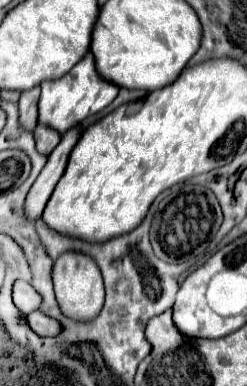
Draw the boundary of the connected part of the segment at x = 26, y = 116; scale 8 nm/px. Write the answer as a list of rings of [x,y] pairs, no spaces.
[[[40,86],[32,88],[32,92],[22,92],[18,102],[18,114],[20,114],[20,126],[28,132],[36,128],[36,116],[38,116],[38,96]]]

